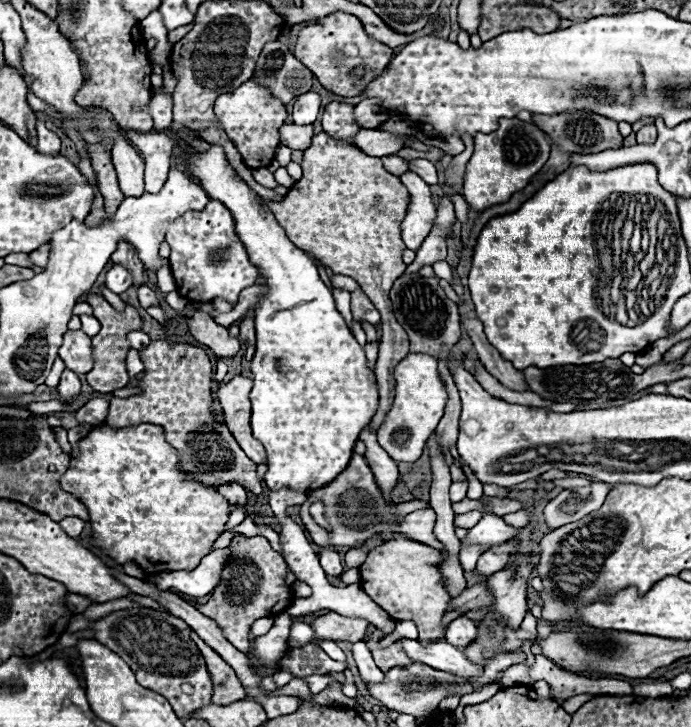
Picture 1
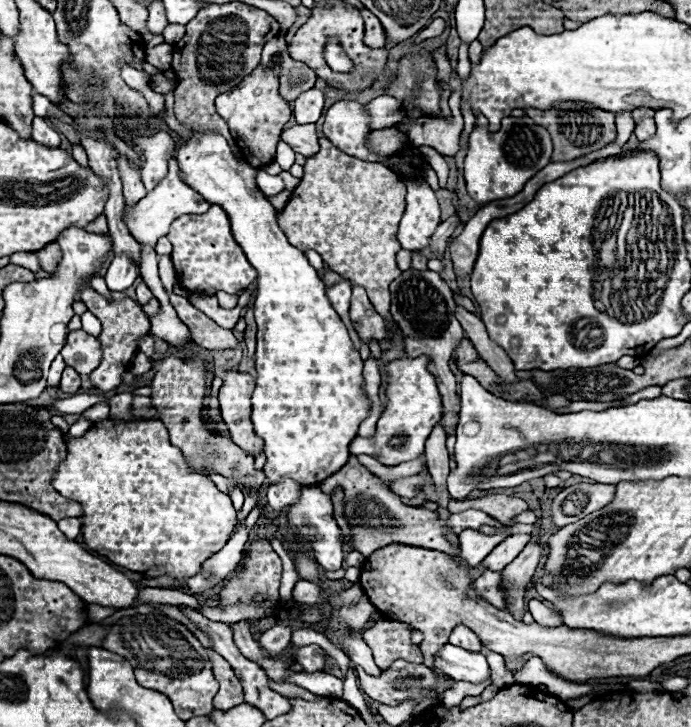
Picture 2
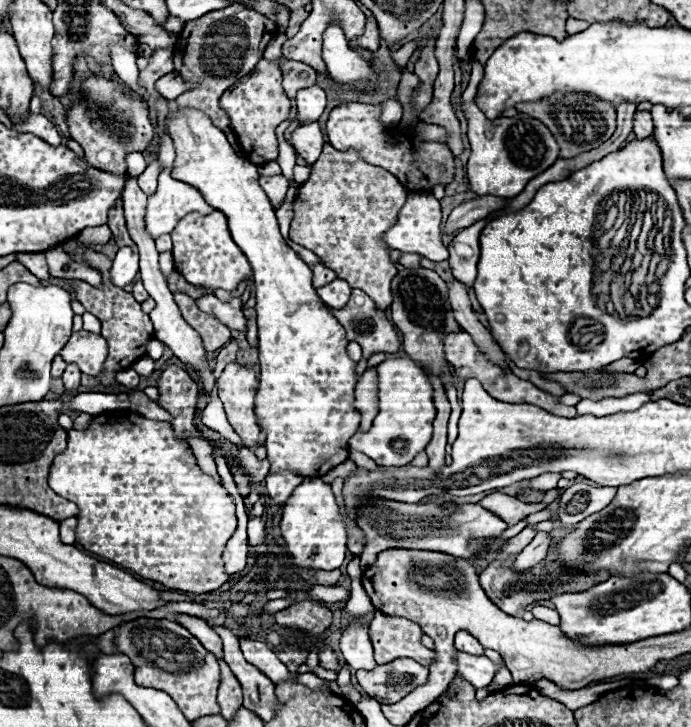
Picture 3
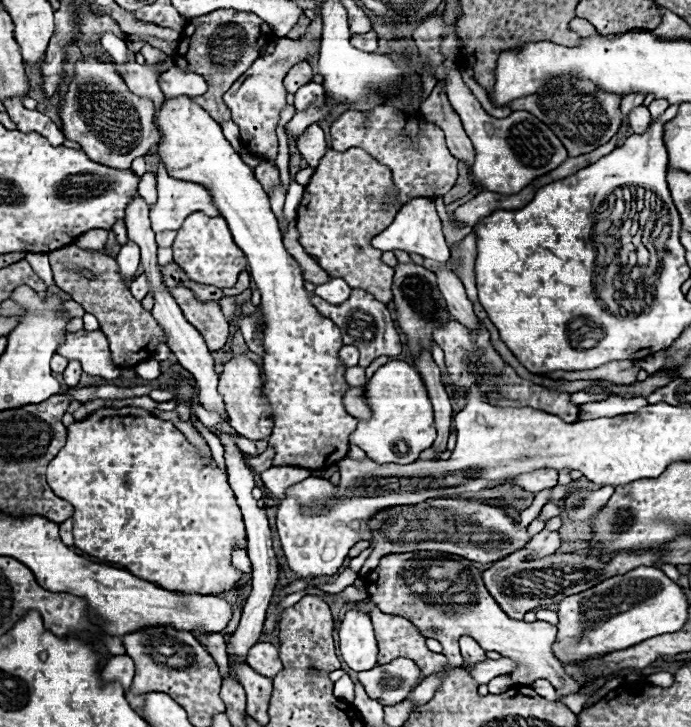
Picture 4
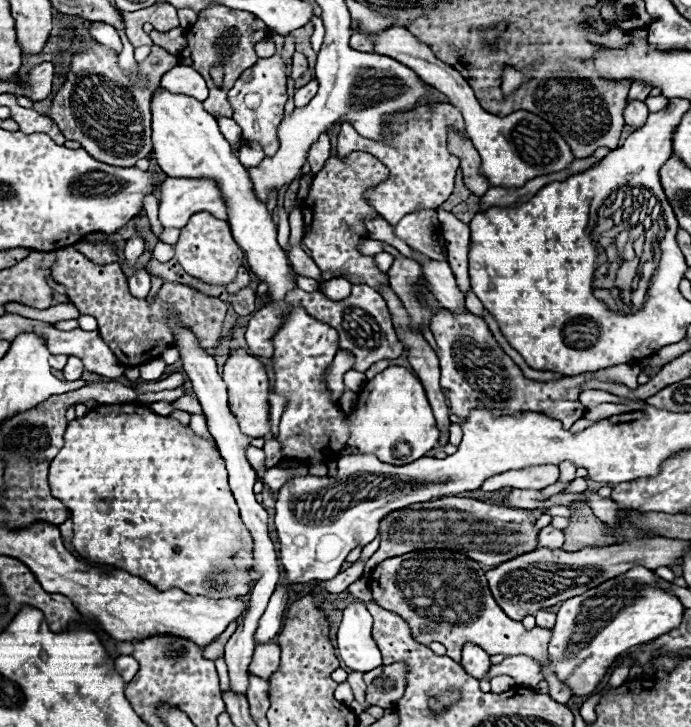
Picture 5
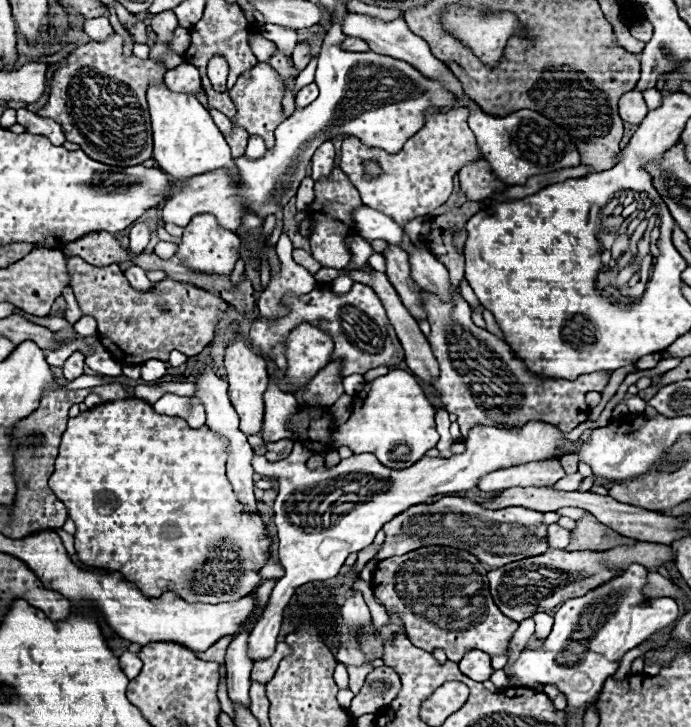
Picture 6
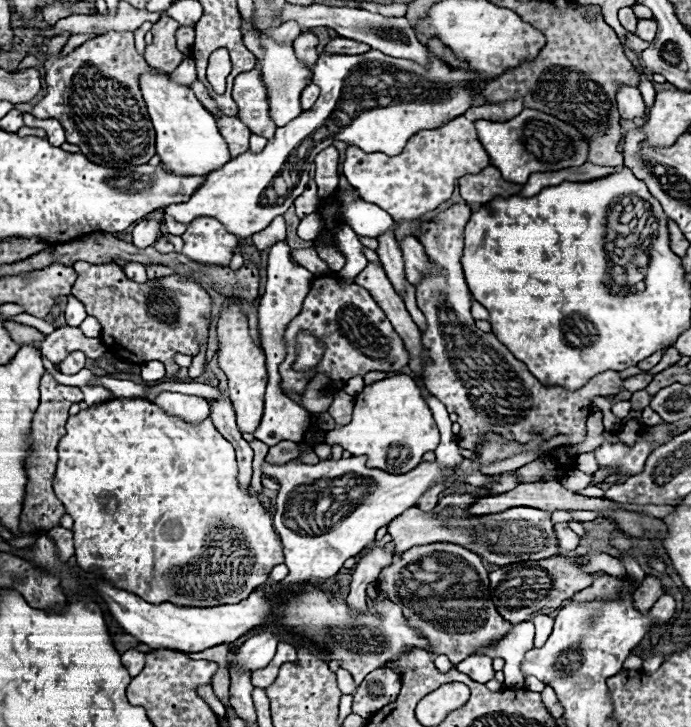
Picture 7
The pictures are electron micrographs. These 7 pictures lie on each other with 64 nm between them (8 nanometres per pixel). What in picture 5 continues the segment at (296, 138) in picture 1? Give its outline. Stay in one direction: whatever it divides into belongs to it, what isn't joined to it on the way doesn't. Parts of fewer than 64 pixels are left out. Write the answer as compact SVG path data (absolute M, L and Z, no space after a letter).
M320 134L318 140L310 146L310 150L306 152L306 162L310 164L312 168L312 174L316 174L324 162L330 158L330 140L326 134Z

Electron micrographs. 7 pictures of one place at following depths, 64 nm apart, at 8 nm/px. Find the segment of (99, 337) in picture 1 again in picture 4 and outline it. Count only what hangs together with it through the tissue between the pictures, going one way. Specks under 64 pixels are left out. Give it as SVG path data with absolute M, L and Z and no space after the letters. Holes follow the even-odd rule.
M70 244L66 248L58 248L58 250L50 252L50 264L52 264L52 272L54 272L54 282L64 292L68 292L72 296L72 300L82 304L82 308L86 312L90 312L98 318L100 330L106 334L106 338L110 342L114 366L118 366L122 370L132 368L134 364L150 358L152 350L144 350L148 344L164 342L162 328L158 328L152 314L146 312L138 300L132 298L130 290L118 276L118 266L116 266L114 258L110 258L98 250L82 250L76 244ZM76 266L88 268L96 278L94 280L82 278L76 272Z

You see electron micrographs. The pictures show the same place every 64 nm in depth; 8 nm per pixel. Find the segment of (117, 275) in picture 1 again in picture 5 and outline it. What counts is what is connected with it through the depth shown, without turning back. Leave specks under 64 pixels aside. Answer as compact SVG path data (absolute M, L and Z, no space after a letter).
M132 236L130 240L126 240L126 246L124 246L124 264L128 268L134 268L142 252L144 252L144 240L140 240L140 236Z

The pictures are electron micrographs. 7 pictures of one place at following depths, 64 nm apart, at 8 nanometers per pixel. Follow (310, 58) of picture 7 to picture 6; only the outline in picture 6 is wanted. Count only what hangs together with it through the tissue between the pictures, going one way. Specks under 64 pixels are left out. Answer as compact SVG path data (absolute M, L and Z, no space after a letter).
M298 44L298 46L294 48L292 60L294 60L296 70L298 70L298 72L302 72L302 70L308 66L308 62L310 62L310 48L308 48L306 44Z

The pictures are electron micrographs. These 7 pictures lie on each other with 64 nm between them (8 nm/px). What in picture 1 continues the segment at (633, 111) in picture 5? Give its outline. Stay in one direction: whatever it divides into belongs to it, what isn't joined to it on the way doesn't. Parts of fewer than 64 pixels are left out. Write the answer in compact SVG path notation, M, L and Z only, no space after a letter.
M644 126L636 132L636 138L638 138L638 144L654 144L656 140L656 126Z

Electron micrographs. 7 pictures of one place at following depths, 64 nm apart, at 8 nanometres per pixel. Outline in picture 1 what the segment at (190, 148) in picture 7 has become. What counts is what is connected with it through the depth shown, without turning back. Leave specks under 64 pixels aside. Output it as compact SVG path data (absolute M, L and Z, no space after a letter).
M214 144L206 154L192 152L186 156L186 166L192 176L200 180L206 194L222 202L232 212L236 232L244 240L250 260L260 268L264 284L268 286L268 292L258 304L254 316L256 354L252 358L254 386L250 392L252 434L264 444L268 454L268 472L264 476L266 486L272 492L288 488L300 494L308 494L330 484L349 464L358 434L372 420L378 408L378 386L374 372L368 368L362 346L354 340L346 320L336 310L332 290L320 280L314 260L286 238L272 212L264 208L256 192L252 192L234 172L234 168L230 168L224 150Z

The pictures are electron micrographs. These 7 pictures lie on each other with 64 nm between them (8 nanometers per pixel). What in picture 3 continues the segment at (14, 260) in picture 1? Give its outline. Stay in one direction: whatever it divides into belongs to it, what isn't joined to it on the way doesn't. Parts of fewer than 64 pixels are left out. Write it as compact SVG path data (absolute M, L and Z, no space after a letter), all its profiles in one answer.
M20 252L20 254L16 254L16 262L24 264L28 270L32 270L40 280L46 280L50 276L42 252Z

